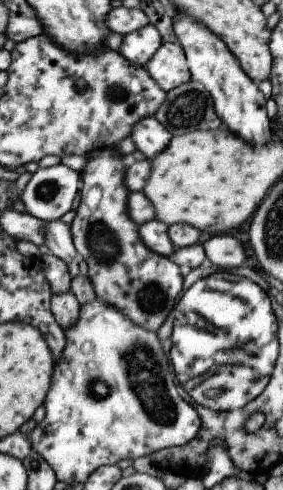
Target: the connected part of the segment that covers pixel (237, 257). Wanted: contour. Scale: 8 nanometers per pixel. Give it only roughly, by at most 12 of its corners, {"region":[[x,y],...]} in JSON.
{"region":[[233,236],[202,239],[206,261],[221,270],[241,266],[243,244]]}

